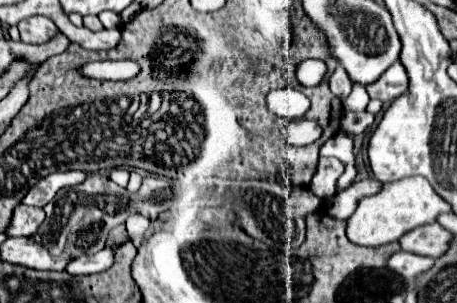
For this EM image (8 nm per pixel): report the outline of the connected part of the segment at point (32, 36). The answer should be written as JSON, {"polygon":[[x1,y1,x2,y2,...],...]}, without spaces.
{"polygon":[[30,17,20,21,18,31,22,43,46,43,58,33,56,25,44,17]]}

